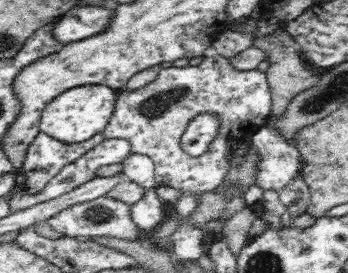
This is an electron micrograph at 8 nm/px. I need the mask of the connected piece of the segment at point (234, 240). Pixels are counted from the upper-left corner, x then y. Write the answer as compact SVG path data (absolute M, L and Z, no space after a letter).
M246 206L230 220L226 221L222 229L222 239L226 241L234 257L238 257L244 245L247 244L247 235L251 231L253 222L259 217L252 211L251 206Z

